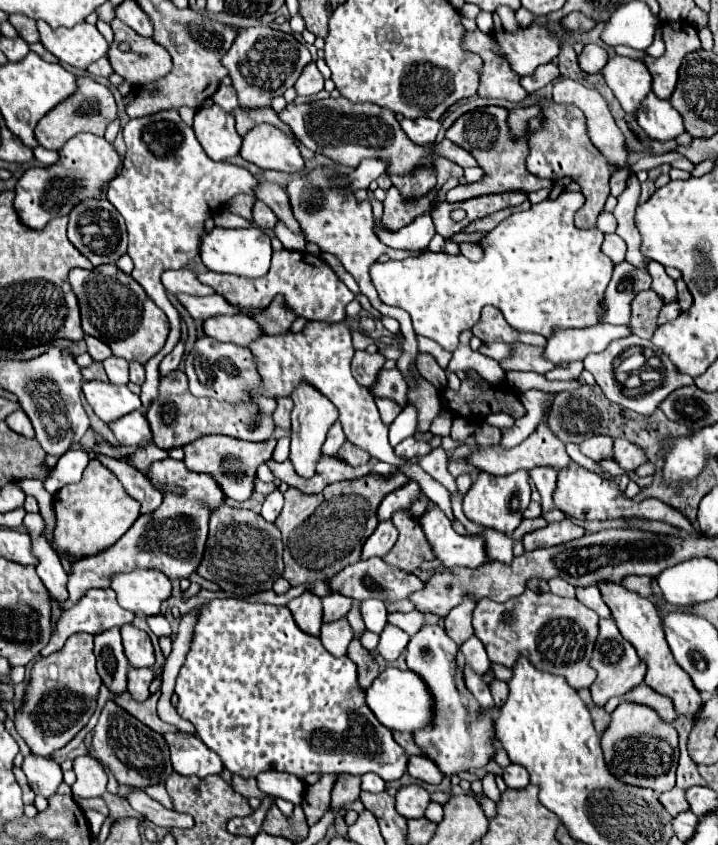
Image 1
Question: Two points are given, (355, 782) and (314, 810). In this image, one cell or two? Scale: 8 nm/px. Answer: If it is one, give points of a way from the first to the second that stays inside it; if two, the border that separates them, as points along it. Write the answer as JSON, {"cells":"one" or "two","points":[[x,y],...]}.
{"cells":"two","points":[[331,808],[330,796],[332,795],[332,790],[335,786],[337,775]]}

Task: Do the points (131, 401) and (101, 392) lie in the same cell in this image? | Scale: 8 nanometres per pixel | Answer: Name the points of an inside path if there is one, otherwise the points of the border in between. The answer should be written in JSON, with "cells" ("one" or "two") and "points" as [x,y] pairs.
{"cells":"one","points":[[115,402]]}

